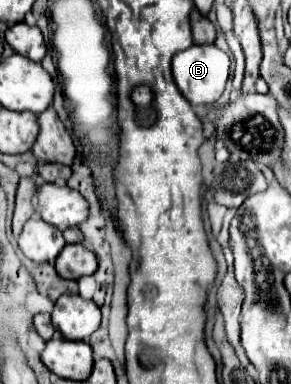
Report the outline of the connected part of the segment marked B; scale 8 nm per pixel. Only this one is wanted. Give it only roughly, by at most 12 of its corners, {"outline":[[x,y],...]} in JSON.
{"outline":[[192,45],[172,59],[190,105],[224,93],[230,57],[216,45]]}

